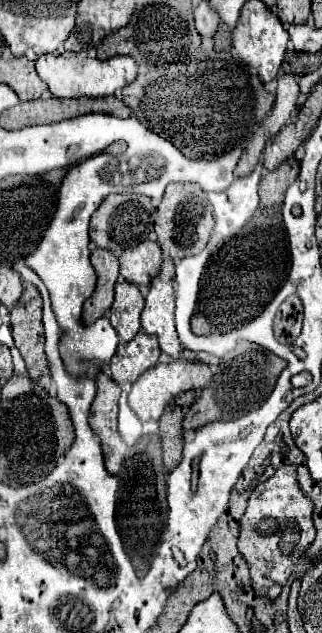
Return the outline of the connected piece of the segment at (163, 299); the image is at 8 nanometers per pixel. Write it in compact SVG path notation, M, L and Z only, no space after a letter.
M166 258L162 262L158 276L152 278L150 292L146 296L146 306L142 312L142 328L148 334L156 334L162 352L166 352L172 358L182 358L182 360L206 360L208 358L208 364L216 364L218 360L214 356L208 356L204 352L192 352L180 346L180 340L174 328L172 278L174 278L174 264L170 258Z

